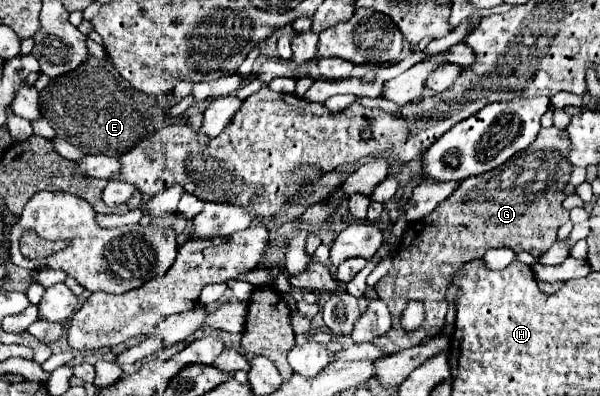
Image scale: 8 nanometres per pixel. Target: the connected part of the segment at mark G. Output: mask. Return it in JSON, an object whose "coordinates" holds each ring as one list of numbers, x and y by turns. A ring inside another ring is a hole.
{"coordinates":[[541,129,529,149,523,149,517,157,511,157,497,169,467,177,435,211,421,221,409,223,397,245,391,275,387,273,375,285,377,295,387,303,393,317,391,329,371,341,375,347,383,353,395,353,435,335,445,325,449,275,465,261,481,259,493,247,511,247,517,253,529,251,535,257,541,257,555,243,557,229,569,221,569,211,561,205,565,199,561,191,569,183,571,171,565,157,567,147,569,139,563,137,563,131,547,133,547,129],[409,299,425,303,425,321,421,329,405,333,399,325,399,317]]}

